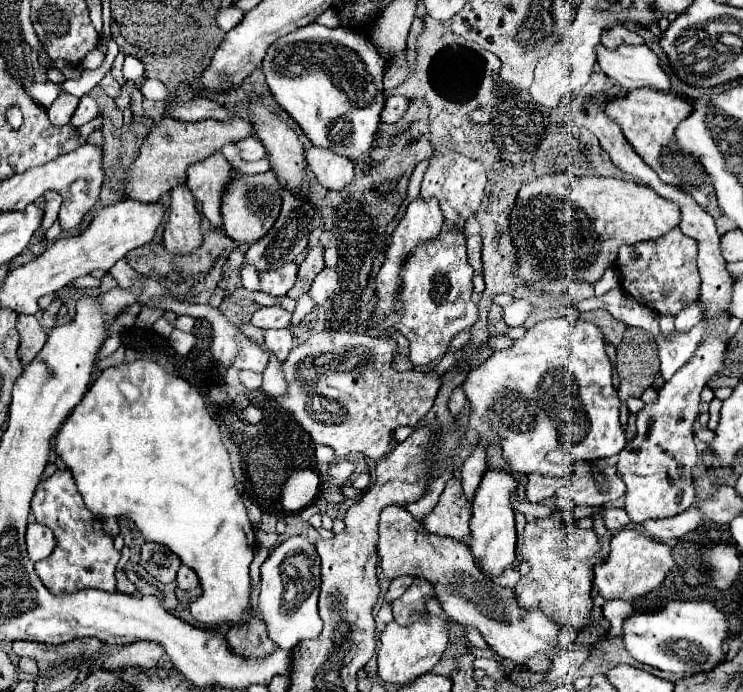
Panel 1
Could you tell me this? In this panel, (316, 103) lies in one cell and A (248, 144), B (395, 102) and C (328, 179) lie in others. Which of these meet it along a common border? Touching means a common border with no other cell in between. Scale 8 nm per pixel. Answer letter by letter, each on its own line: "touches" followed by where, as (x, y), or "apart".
A: apart
B: touches (381, 109)
C: touches (335, 152)

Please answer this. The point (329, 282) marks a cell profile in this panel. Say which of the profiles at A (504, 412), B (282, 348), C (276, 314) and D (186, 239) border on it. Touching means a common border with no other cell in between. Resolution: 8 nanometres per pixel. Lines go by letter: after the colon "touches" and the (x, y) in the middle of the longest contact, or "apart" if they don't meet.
A: apart
B: apart
C: apart
D: apart

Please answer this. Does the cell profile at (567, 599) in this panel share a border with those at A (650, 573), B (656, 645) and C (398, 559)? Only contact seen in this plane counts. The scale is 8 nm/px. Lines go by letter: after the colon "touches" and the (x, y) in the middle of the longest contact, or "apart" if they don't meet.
A: touches (592, 573)
B: apart
C: touches (536, 608)

